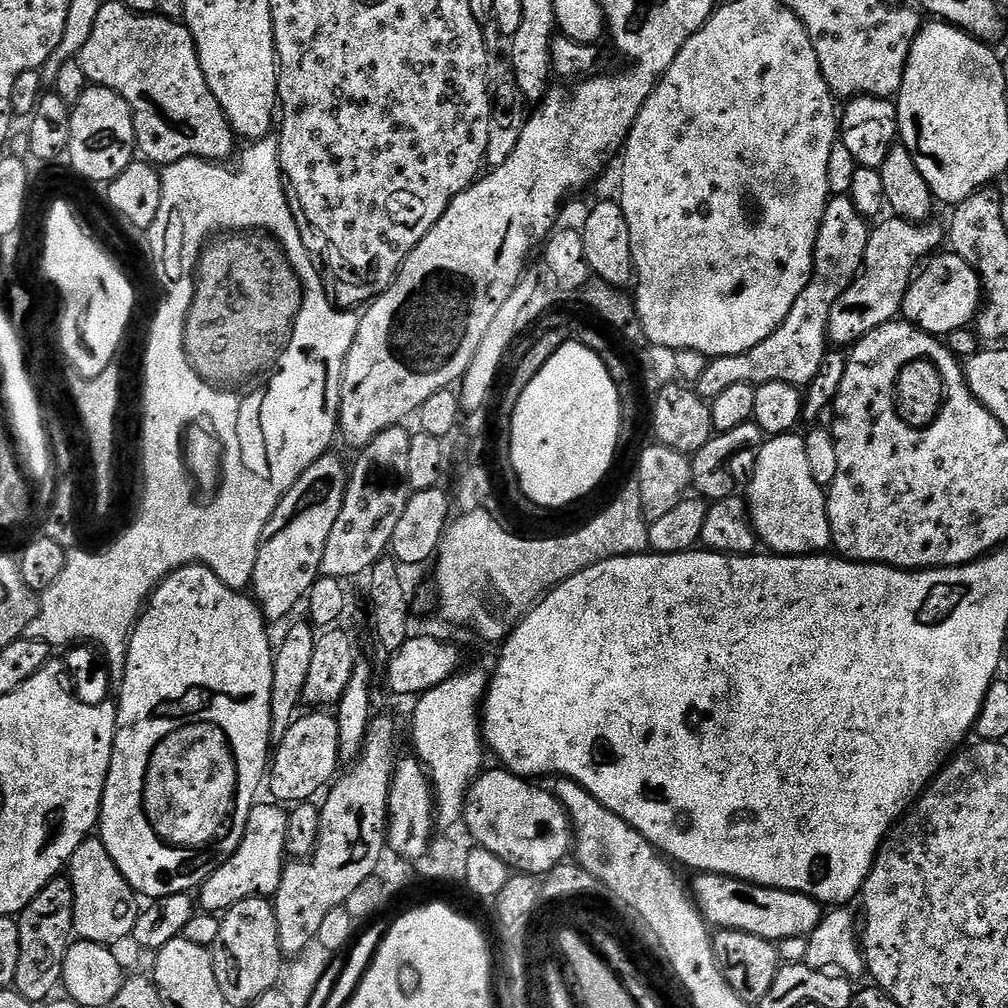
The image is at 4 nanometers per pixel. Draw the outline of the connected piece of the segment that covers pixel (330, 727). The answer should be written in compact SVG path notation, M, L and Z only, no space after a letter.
M312 710L309 716L301 715L299 718L292 721L292 725L290 726L290 730L286 733L281 740L275 745L274 748L274 755L271 757L270 760L270 771L267 773L266 776L266 788L269 788L272 791L271 799L276 802L284 802L280 800L292 800L291 802L308 802L313 799L312 795L315 792L323 793L325 789L329 787L333 783L334 777L337 775L336 767L342 764L340 759L340 747L338 746L338 722L336 721L335 715L329 714L328 716L326 713L327 711L324 710Z

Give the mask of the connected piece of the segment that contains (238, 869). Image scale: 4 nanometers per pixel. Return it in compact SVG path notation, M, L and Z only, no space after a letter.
M267 803L253 804L238 850L233 856L228 857L225 864L218 866L218 870L214 870L214 874L210 874L200 885L198 904L205 913L223 914L228 911L230 906L251 896L275 897L278 886L282 882L286 863L284 847L286 846L288 812L280 809L283 807L277 806L275 803Z

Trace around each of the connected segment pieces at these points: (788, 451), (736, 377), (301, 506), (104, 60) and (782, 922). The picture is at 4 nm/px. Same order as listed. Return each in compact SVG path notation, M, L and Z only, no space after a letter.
M796 435L765 439L755 453L756 469L752 472L752 485L746 491L746 503L759 543L781 556L820 554L832 543L828 497L822 485L814 482L814 474L810 474L804 436Z
M851 195L832 196L829 199L816 239L816 261L812 264L812 281L806 286L806 290L802 290L802 294L798 294L798 302L794 302L794 310L790 310L790 314L786 314L786 322L782 322L782 326L778 326L778 330L774 334L770 334L770 338L766 338L766 342L758 342L758 346L754 346L754 350L709 359L702 376L694 383L695 392L703 400L709 402L716 400L718 394L722 394L722 390L730 390L730 386L739 384L755 386L766 382L790 382L797 386L806 386L812 381L814 374L818 374L818 366L822 366L822 358L830 348L828 338L830 310L834 306L834 302L838 302L840 295L850 287L852 279L858 275L864 264L870 224L867 224L860 216L863 216L861 209L853 204Z
M326 454L318 458L303 474L294 482L294 486L282 498L278 510L270 518L266 530L260 539L258 558L254 562L254 574L250 585L251 595L261 612L269 621L284 620L296 607L301 607L302 601L314 586L314 582L321 575L322 554L326 554L326 538L330 538L330 530L334 530L334 522L338 522L338 514L342 510L344 492L348 489L349 469L333 454Z
M110 2L98 10L94 31L86 46L82 46L78 59L82 70L86 70L89 82L114 90L130 106L136 146L145 161L156 166L167 166L196 156L199 160L224 162L229 159L227 156L232 151L237 151L237 137L228 124L222 106L218 106L218 98L214 98L206 82L206 74L202 74L194 38L181 21L168 20L159 14L139 16L137 12L131 12L123 2Z
M701 872L699 874L693 875L693 880L691 884L690 880L690 895L693 900L696 901L696 907L700 909L700 915L704 917L705 921L709 925L715 926L720 930L727 930L730 932L745 932L746 934L754 934L758 938L763 940L771 940L773 942L781 942L784 940L790 940L792 938L798 937L809 937L814 931L814 929L820 924L820 919L822 917L822 905L819 900L815 900L813 896L807 896L801 892L787 892L781 888L767 888L761 884L752 884L748 880L739 880L733 876L723 876L722 874L714 874L713 872Z

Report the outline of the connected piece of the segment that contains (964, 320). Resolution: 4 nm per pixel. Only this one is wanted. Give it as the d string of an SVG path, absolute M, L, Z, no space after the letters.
M947 254L931 257L919 269L904 299L903 319L915 324L923 332L937 338L948 338L951 332L964 328L975 321L982 307L980 275L961 256Z

